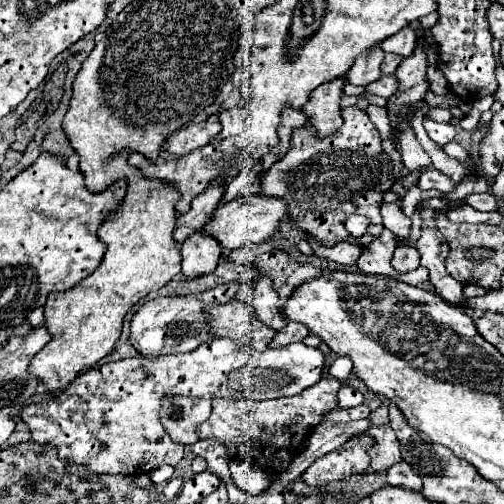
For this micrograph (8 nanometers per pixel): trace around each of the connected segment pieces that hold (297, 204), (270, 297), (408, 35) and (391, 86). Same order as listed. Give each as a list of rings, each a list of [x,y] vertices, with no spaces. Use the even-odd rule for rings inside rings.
[[[359,107],[345,109],[343,125],[335,135],[325,139],[319,139],[309,125],[299,127],[293,131],[291,147],[285,157],[273,163],[263,175],[261,193],[285,199],[289,219],[295,223],[295,227],[307,231],[319,243],[333,247],[347,241],[365,247],[383,231],[379,205],[383,203],[383,193],[393,185],[391,157],[383,151],[381,143],[383,141],[377,127]],[[353,213],[365,215],[371,221],[367,233],[361,237],[353,237],[345,229],[345,219]]]
[[[261,275],[253,291],[253,311],[265,325],[269,325],[275,331],[285,327],[285,319],[277,303],[279,303],[279,295],[273,289],[273,279],[269,275]]]
[[[403,27],[397,35],[391,35],[389,39],[385,39],[381,43],[381,49],[383,51],[389,51],[389,53],[397,53],[401,57],[409,57],[413,55],[413,51],[417,49],[417,43],[419,43],[419,37],[417,37],[417,29],[413,27]]]
[[[383,75],[383,77],[379,77],[377,81],[373,81],[373,83],[367,87],[367,91],[373,93],[373,95],[391,97],[393,91],[397,91],[397,79],[395,79],[395,75]]]

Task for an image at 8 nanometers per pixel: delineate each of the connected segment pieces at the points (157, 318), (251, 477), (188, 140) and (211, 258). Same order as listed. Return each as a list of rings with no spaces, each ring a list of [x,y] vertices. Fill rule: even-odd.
[[[229,281],[223,285],[217,285],[213,289],[191,293],[191,295],[171,295],[171,297],[155,297],[143,303],[133,319],[131,319],[131,345],[147,357],[155,355],[175,355],[175,353],[187,353],[197,349],[201,343],[209,343],[215,339],[209,335],[209,313],[203,309],[207,303],[229,303],[235,293],[239,291],[239,281]]]
[[[229,461],[229,473],[235,485],[247,495],[259,495],[269,487],[263,471],[249,461]]]
[[[209,117],[203,123],[191,125],[187,129],[177,131],[175,135],[171,135],[167,139],[167,147],[165,149],[169,153],[173,153],[173,155],[185,155],[185,153],[195,151],[197,147],[207,145],[219,131],[221,131],[221,123],[215,117]]]
[[[203,231],[193,233],[189,239],[181,245],[181,257],[183,257],[183,275],[185,277],[197,277],[203,273],[215,271],[223,247]]]

